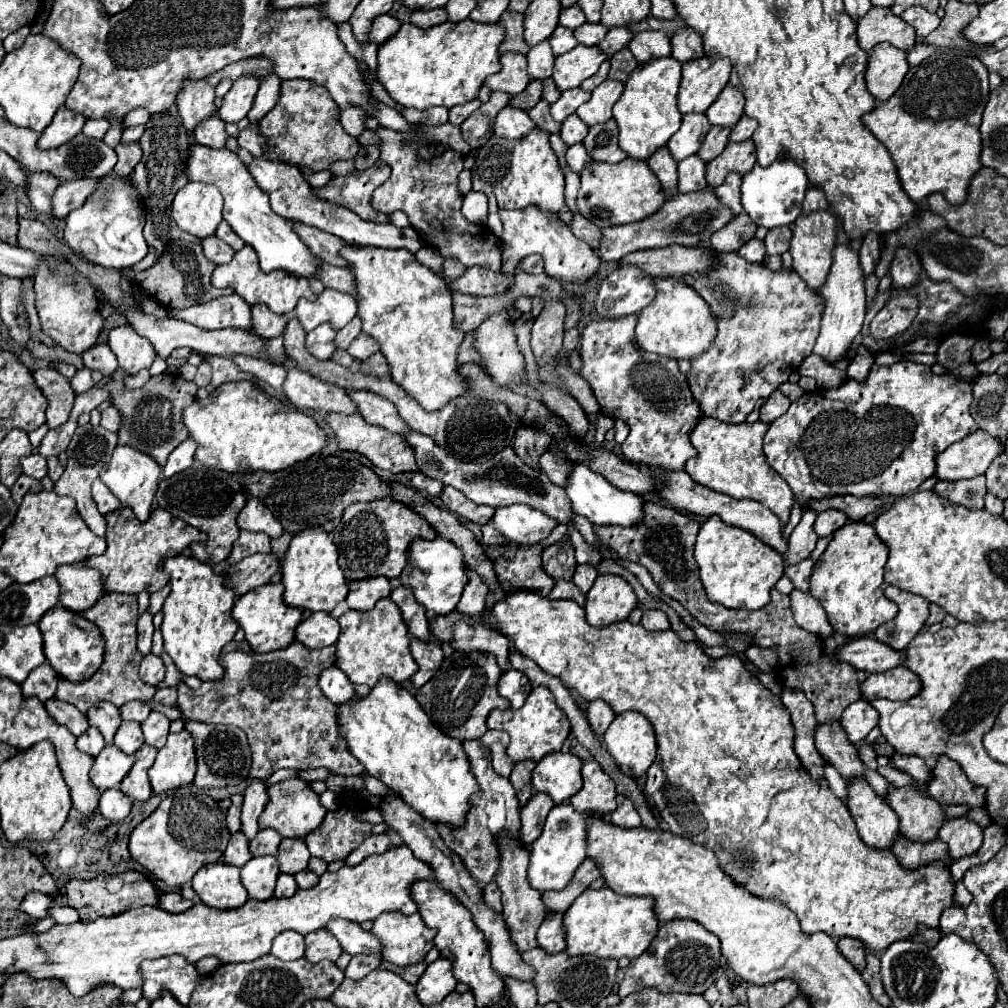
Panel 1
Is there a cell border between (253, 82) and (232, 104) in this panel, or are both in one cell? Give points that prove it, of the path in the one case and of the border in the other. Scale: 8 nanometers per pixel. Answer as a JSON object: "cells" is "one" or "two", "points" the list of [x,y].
{"cells":"one","points":[[239,97],[234,105]]}

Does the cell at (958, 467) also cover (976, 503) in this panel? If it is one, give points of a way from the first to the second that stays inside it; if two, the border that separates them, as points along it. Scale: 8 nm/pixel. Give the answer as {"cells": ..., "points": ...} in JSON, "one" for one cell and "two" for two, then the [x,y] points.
{"cells":"two","points":[[939,480],[957,482],[961,479],[977,478],[978,476],[985,474]]}

